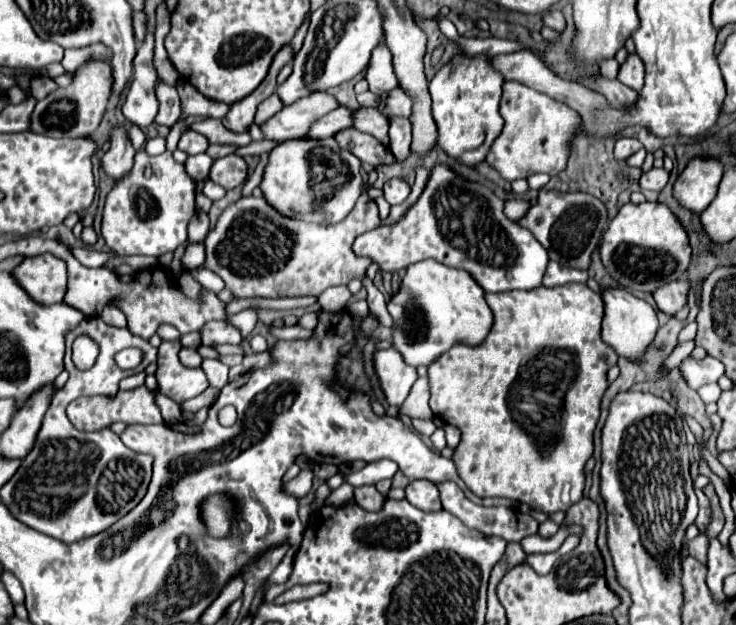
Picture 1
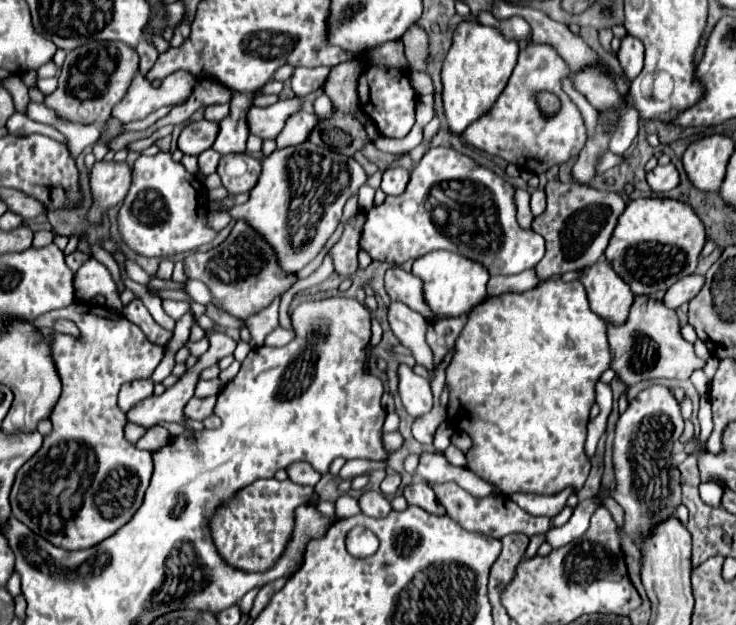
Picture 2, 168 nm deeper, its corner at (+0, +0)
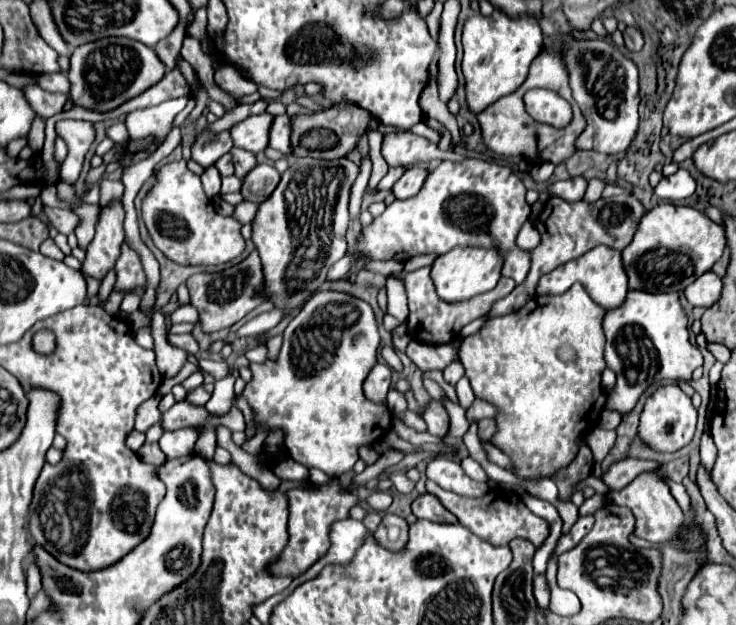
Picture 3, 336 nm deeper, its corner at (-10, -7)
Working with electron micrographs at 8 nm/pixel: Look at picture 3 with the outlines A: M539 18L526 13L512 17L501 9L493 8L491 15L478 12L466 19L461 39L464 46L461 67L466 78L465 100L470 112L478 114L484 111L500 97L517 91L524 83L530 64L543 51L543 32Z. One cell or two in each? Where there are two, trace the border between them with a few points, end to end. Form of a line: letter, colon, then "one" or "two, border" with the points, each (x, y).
A: one

